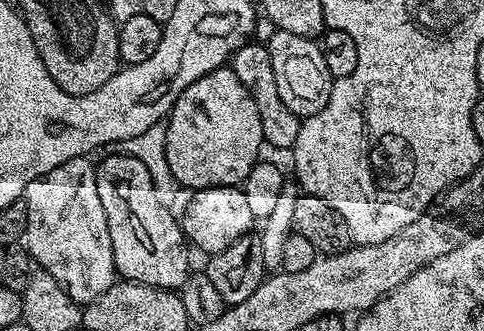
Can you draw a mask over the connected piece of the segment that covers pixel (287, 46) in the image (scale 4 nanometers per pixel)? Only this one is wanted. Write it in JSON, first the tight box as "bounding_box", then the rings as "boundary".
{"bounding_box":[267,29,335,119],"boundary":[[[282,29],[270,34],[267,48],[271,55],[271,71],[279,97],[290,111],[302,119],[321,113],[333,90],[335,78],[327,71],[320,44],[314,38],[291,35],[291,31]]]}

